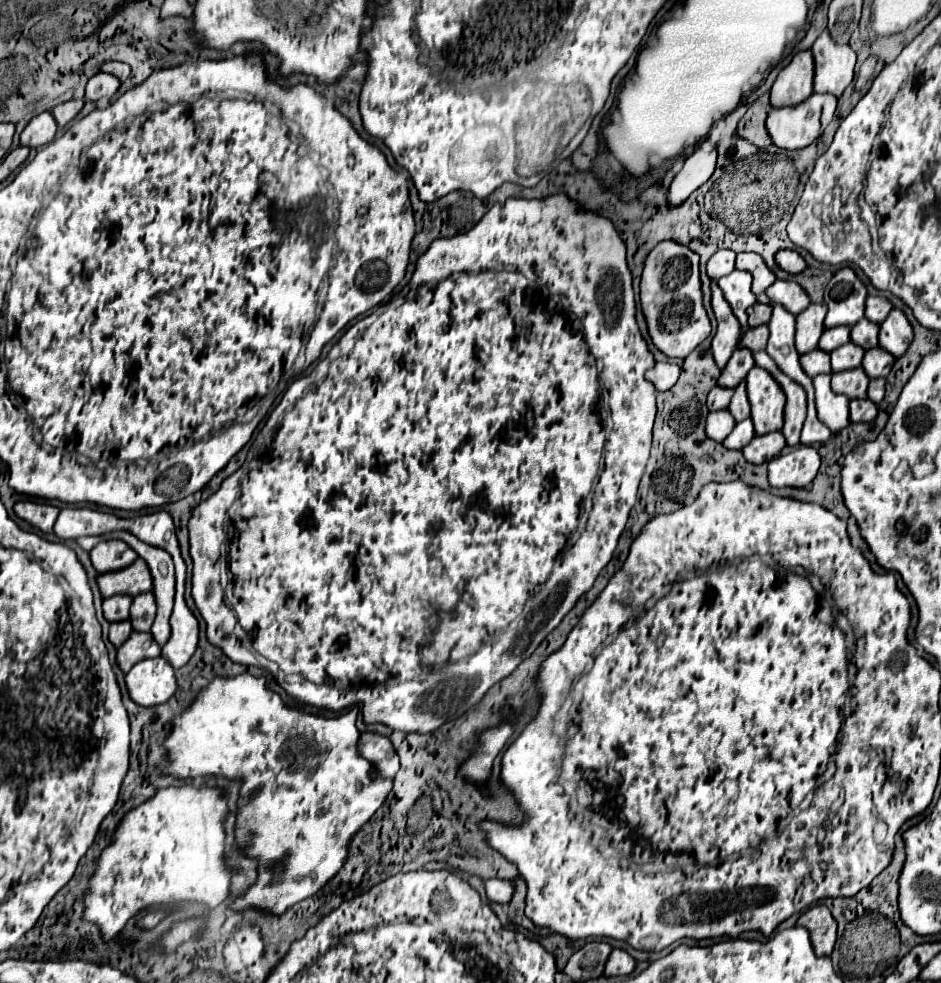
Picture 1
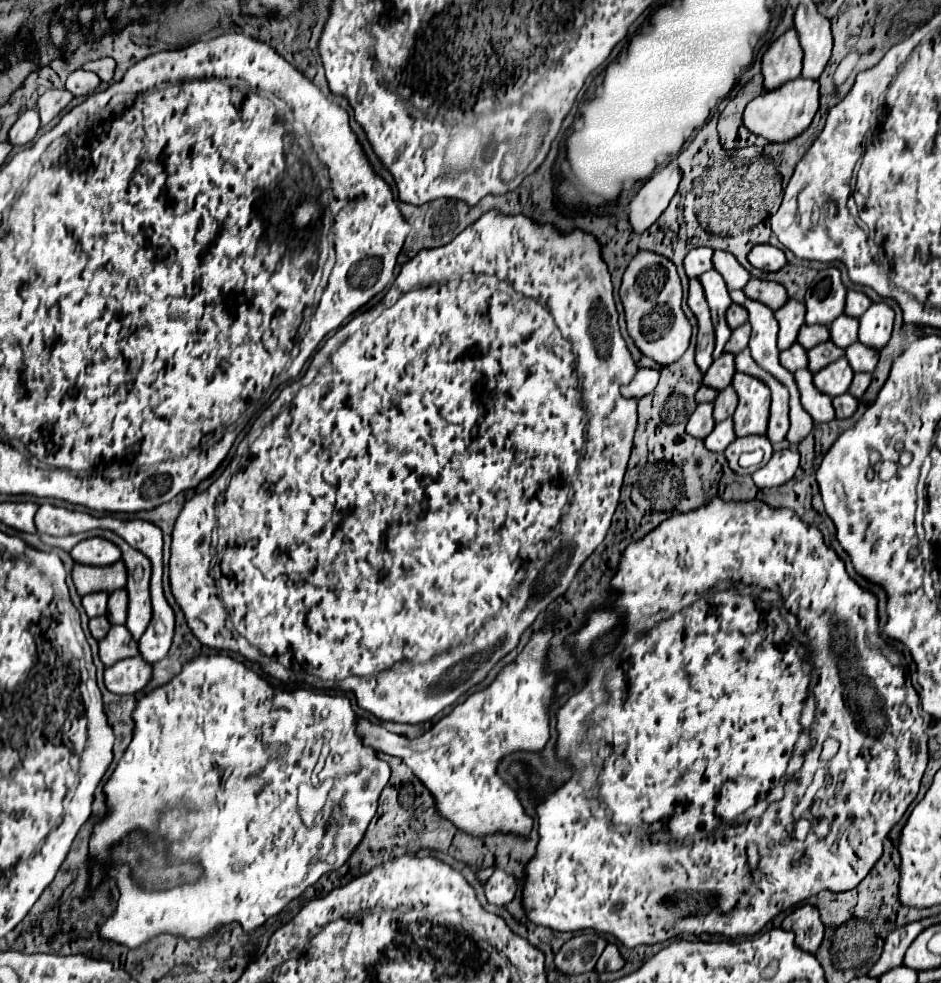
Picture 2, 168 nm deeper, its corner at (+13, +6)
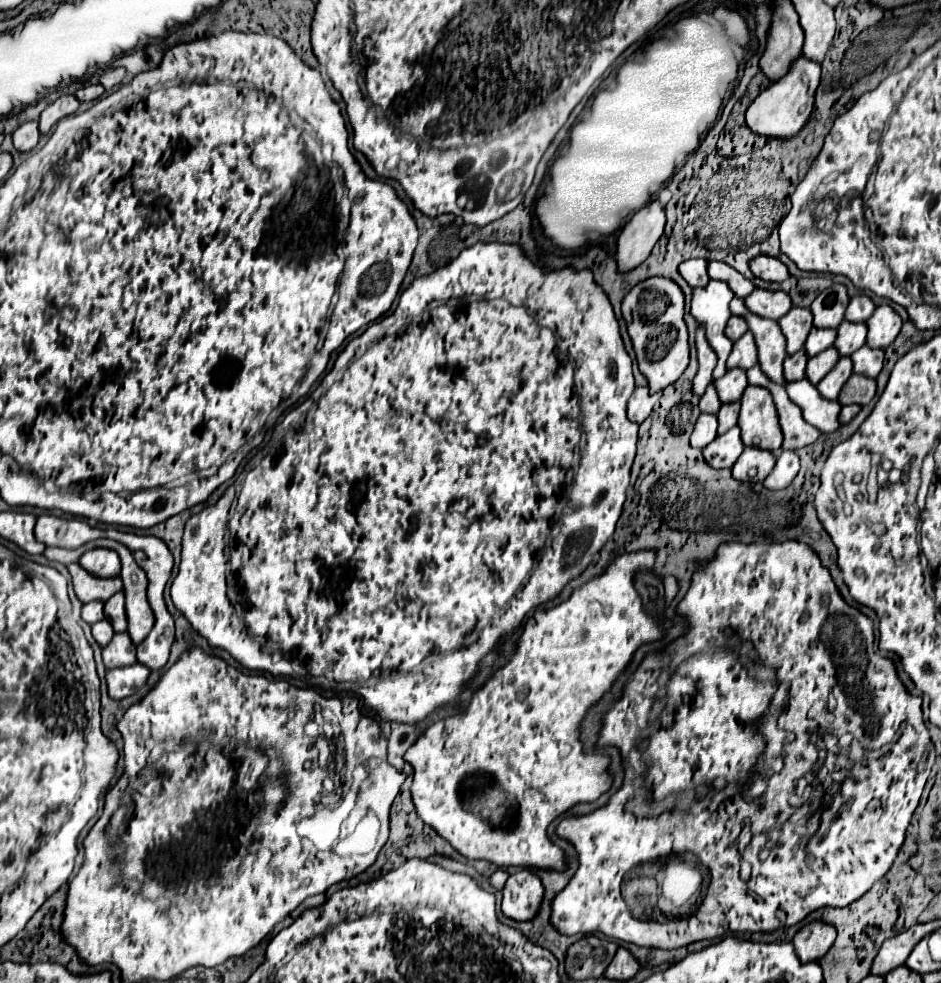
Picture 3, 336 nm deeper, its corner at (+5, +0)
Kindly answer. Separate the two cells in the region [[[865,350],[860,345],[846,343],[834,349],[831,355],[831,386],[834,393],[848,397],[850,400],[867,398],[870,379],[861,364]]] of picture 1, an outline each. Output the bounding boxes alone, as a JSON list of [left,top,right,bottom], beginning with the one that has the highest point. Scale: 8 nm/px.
[[830,343,865,372],[831,367,869,400]]

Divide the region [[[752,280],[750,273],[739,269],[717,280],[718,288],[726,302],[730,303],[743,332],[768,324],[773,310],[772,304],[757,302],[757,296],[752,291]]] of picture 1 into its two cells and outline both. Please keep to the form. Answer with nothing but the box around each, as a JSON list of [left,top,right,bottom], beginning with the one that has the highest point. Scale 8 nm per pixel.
[[717,269,757,332],[747,302,772,328]]

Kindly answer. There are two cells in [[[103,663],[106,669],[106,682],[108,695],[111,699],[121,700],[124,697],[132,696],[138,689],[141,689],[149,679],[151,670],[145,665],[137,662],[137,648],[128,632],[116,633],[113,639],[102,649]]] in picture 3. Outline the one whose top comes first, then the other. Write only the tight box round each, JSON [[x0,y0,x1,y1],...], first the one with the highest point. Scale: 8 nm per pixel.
[[102,632,138,670],[106,662,151,700]]

